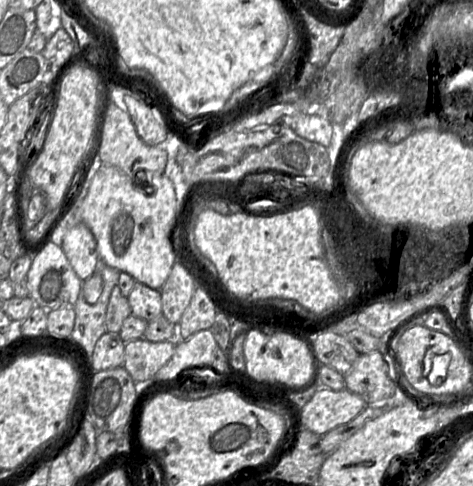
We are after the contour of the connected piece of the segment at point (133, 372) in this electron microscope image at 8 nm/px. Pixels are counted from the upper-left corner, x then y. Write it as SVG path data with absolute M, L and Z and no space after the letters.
M145 338L131 340L125 344L123 367L137 384L149 382L171 359L175 340L151 342Z

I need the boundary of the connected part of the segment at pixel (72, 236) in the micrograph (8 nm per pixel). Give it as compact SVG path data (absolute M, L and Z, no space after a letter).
M78 223L66 231L61 248L81 280L87 279L99 269L96 240L84 223Z

